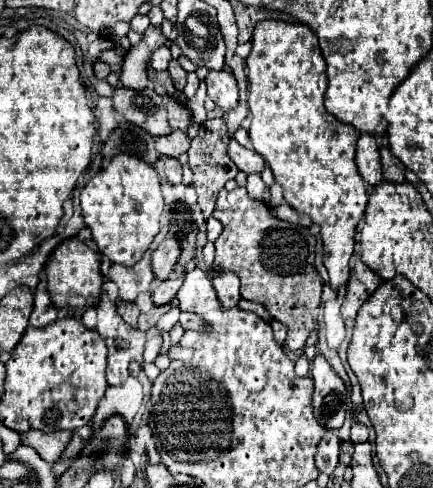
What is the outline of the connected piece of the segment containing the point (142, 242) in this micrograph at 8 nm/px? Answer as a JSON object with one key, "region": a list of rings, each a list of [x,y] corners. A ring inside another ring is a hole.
{"region":[[[124,153],[116,155],[106,169],[96,173],[86,183],[80,193],[80,205],[98,251],[112,263],[124,267],[136,265],[148,251],[154,237],[160,233],[164,207],[160,177],[146,161],[140,161],[138,157],[128,157]]]}

